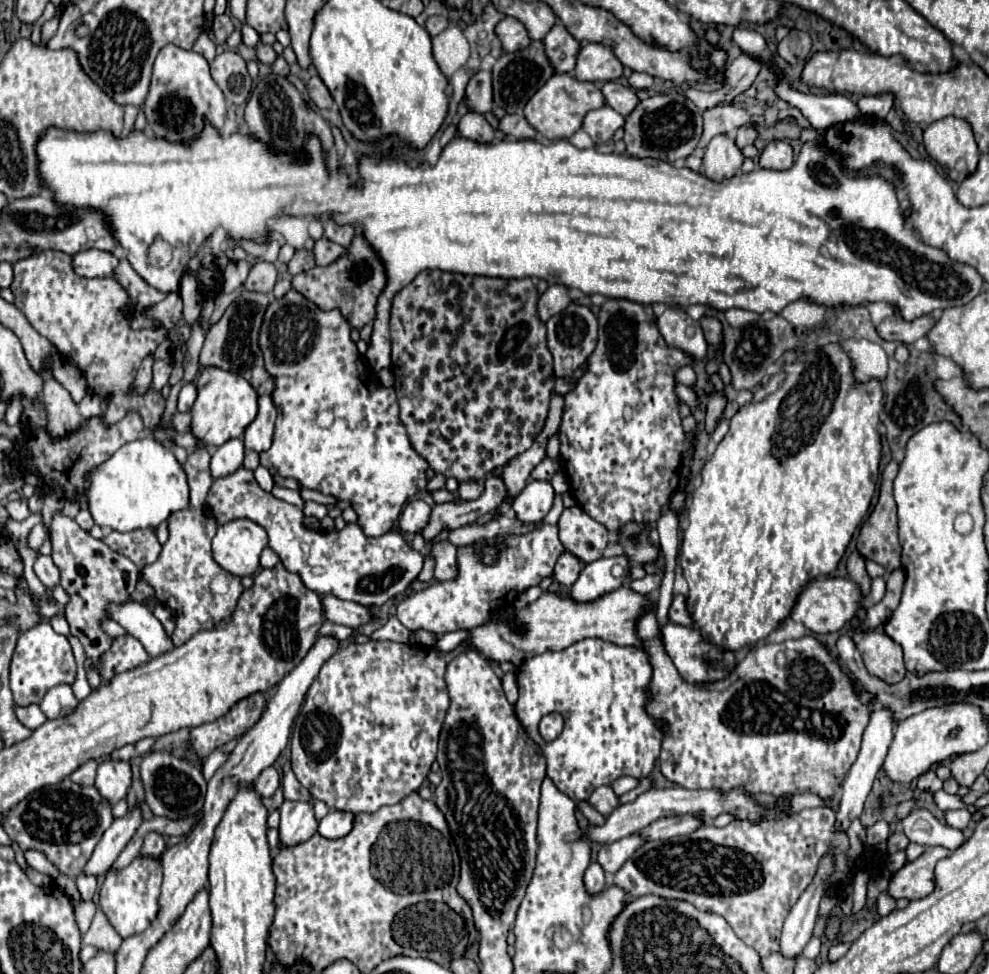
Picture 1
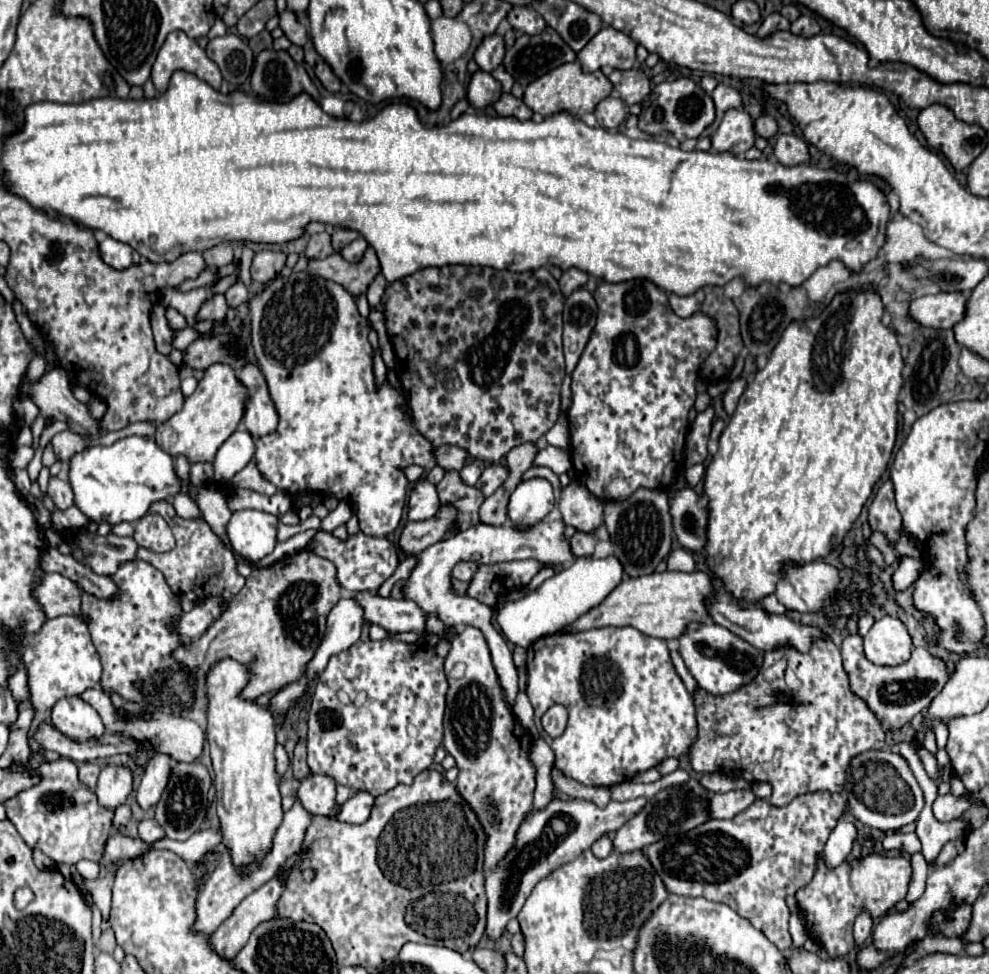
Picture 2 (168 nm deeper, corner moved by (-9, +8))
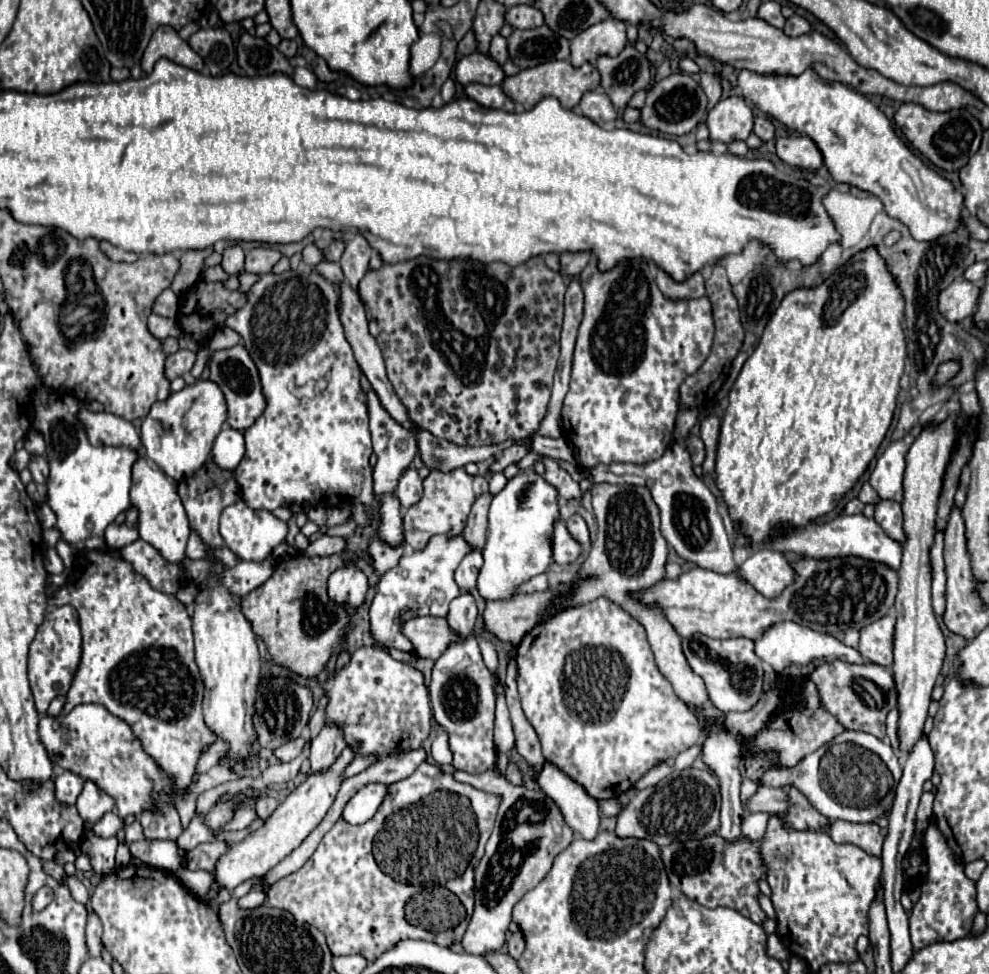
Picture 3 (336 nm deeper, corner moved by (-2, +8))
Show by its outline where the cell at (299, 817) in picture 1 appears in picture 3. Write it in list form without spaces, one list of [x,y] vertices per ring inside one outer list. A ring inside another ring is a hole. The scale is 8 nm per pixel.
[[[324,723],[322,731],[312,739],[310,747],[312,771],[320,771],[332,765],[344,747],[346,739],[342,739],[342,727],[336,723]]]

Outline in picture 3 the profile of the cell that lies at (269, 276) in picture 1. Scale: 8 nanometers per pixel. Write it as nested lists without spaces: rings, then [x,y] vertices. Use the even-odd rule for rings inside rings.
[[[254,247],[246,253],[246,271],[250,273],[258,273],[258,275],[264,275],[264,273],[270,273],[274,263],[278,263],[282,257],[280,251],[276,249],[270,249],[270,247]]]

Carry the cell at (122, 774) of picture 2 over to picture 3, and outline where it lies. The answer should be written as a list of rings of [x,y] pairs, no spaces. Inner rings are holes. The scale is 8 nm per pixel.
[[[86,781],[82,793],[78,795],[76,809],[78,809],[78,815],[80,815],[86,823],[94,825],[94,823],[98,823],[108,811],[114,809],[114,799],[112,799],[110,795],[106,795],[104,791],[100,791],[94,783]]]

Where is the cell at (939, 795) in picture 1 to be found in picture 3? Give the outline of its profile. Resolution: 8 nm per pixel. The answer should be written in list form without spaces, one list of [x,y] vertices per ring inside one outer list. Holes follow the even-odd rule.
[[[890,709],[888,717],[886,717],[886,737],[890,739],[890,745],[894,749],[898,749],[898,711]]]

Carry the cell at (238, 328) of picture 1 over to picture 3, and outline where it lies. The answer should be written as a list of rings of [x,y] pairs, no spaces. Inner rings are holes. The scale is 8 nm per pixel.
[[[180,349],[180,351],[172,353],[172,355],[168,355],[166,357],[166,371],[164,371],[166,379],[172,381],[172,379],[184,375],[186,371],[192,369],[194,361],[196,361],[196,353],[186,351],[186,349]]]

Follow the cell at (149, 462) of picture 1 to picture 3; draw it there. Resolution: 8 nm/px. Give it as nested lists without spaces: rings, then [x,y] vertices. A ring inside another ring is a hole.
[[[72,395],[66,397],[48,397],[46,405],[38,405],[34,429],[40,431],[46,443],[46,455],[50,465],[50,475],[46,479],[46,495],[48,505],[56,513],[56,529],[60,531],[60,539],[66,541],[76,551],[90,551],[90,549],[104,549],[104,529],[124,511],[130,509],[130,489],[132,487],[132,465],[138,459],[138,453],[126,447],[94,447],[90,445],[86,431],[76,417],[80,411],[80,401]]]

